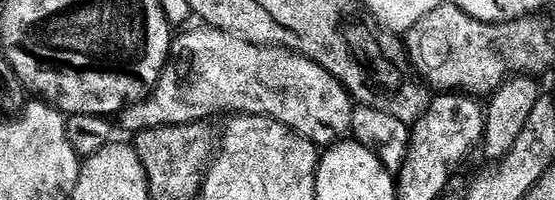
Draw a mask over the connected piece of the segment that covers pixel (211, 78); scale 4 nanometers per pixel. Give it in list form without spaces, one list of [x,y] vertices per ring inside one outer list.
[[[200,28],[182,36],[179,34],[173,40],[173,63],[164,68],[159,82],[143,99],[117,112],[118,129],[137,135],[150,128],[205,122],[214,113],[230,110],[230,113],[271,117],[318,147],[335,146],[351,134],[356,108],[351,92],[313,60],[287,48],[252,44],[240,35],[222,29]]]

